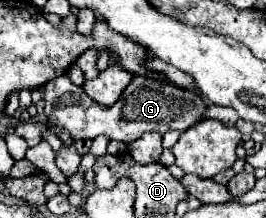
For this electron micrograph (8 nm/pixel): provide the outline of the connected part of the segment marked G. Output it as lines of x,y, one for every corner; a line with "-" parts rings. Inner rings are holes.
67,73
45,83
43,89
45,89
47,123
53,123
53,127
65,127
65,131
73,135
73,143
63,145
55,153
55,163
67,177
71,177
77,171
79,161
81,161
77,153
77,141
93,139
97,135
107,135
115,141
129,145
147,131
161,133
161,135
165,135
167,131
183,133
189,127
193,127
197,121
205,119
205,111
207,111
207,103
203,101
201,93
177,87
175,83
167,79
147,77
147,75
135,75
131,83
125,87
125,91
121,93
121,97
117,99
117,103
113,103
111,107
99,105
97,101
89,99
83,87
71,83

